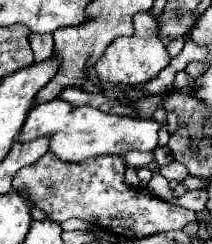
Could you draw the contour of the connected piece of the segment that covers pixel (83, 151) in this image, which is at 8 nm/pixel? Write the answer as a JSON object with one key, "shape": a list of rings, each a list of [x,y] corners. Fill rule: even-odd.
{"shape":[[[55,98],[51,102],[43,102],[31,108],[17,142],[31,142],[35,138],[49,138],[49,152],[53,152],[63,162],[85,162],[103,154],[125,156],[131,150],[151,152],[157,146],[157,130],[159,124],[155,120],[139,120],[131,116],[111,116],[91,106],[71,108],[69,102]]]}

